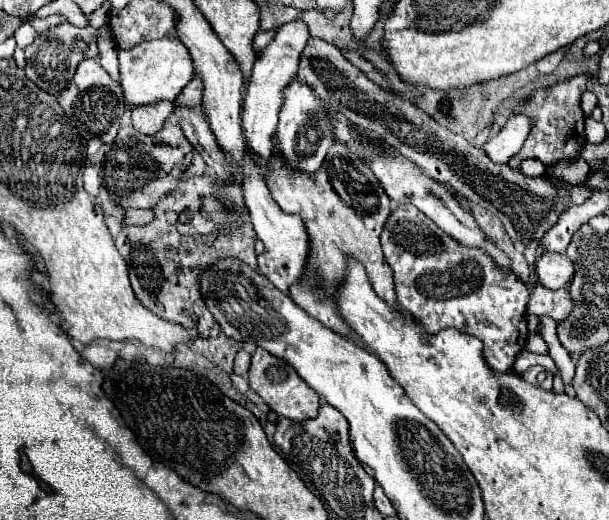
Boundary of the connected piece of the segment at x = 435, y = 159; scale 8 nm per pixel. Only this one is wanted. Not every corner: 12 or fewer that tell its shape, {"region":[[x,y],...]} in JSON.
{"region":[[310,37],[298,81],[496,215],[532,265],[570,207],[546,177],[390,95]]}

